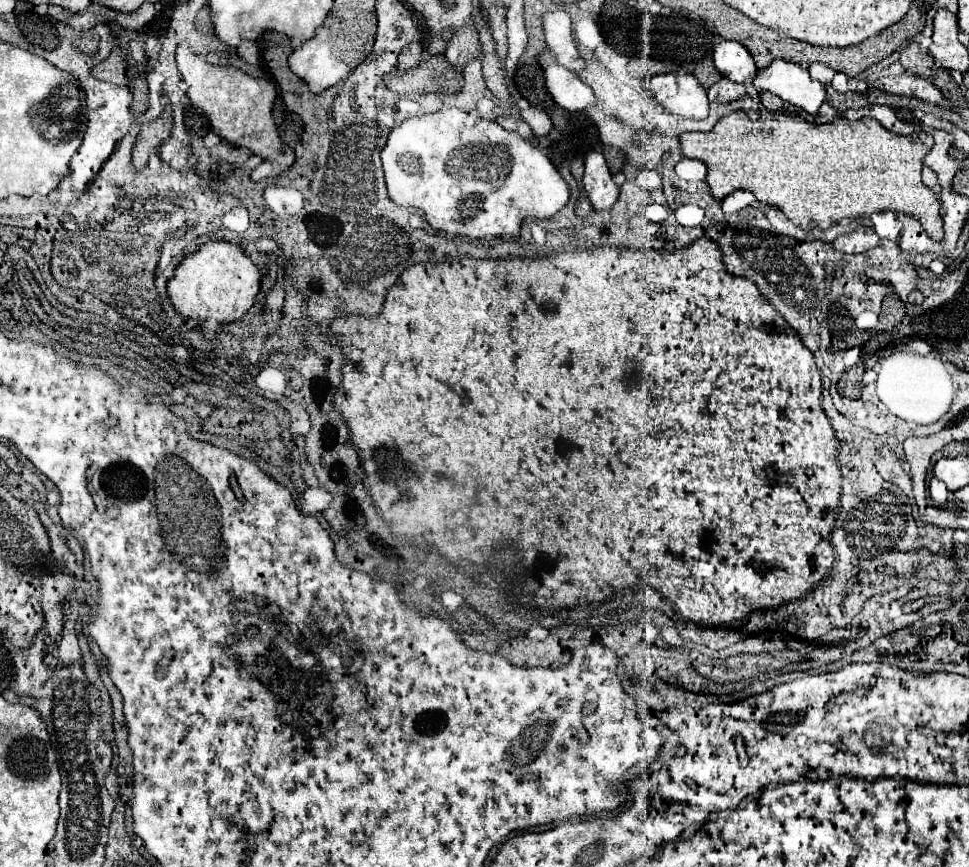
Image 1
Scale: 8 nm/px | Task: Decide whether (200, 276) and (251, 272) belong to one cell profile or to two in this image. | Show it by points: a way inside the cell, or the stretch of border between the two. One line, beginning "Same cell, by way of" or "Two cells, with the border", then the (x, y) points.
Same cell, by way of (241, 284)

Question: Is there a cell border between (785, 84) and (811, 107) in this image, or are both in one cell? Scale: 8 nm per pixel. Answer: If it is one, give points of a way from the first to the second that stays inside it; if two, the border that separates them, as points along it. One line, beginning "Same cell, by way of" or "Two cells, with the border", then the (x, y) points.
Same cell, by way of (797, 95)

